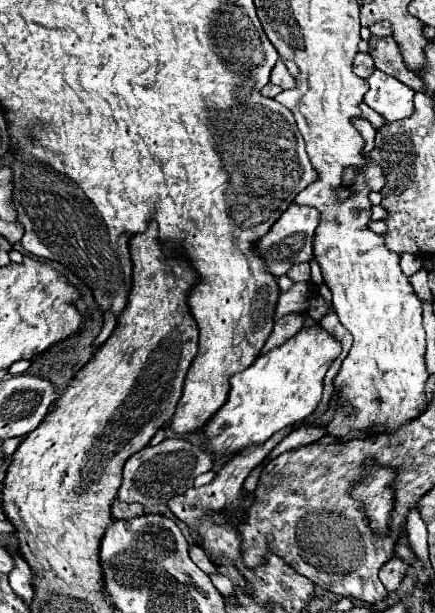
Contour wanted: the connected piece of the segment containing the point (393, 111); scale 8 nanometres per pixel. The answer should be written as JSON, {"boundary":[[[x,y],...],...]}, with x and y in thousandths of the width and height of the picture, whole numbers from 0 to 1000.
{"boundary":[[[862,114],[848,127],[848,150],[839,153],[839,166],[867,179],[890,199],[936,192],[949,183],[949,157],[954,147],[913,127]]]}

